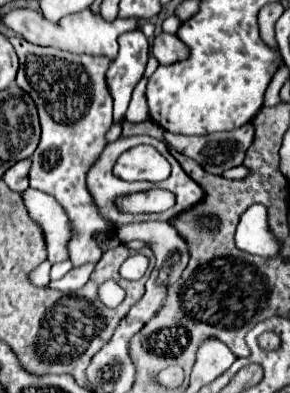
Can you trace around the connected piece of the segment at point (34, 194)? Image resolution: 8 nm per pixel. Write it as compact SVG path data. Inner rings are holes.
M28 187L24 193L24 205L34 221L42 227L46 235L46 245L48 245L48 261L50 263L60 263L70 259L68 257L68 243L72 237L70 229L70 219L66 211L62 211L62 205L56 203L54 197Z

